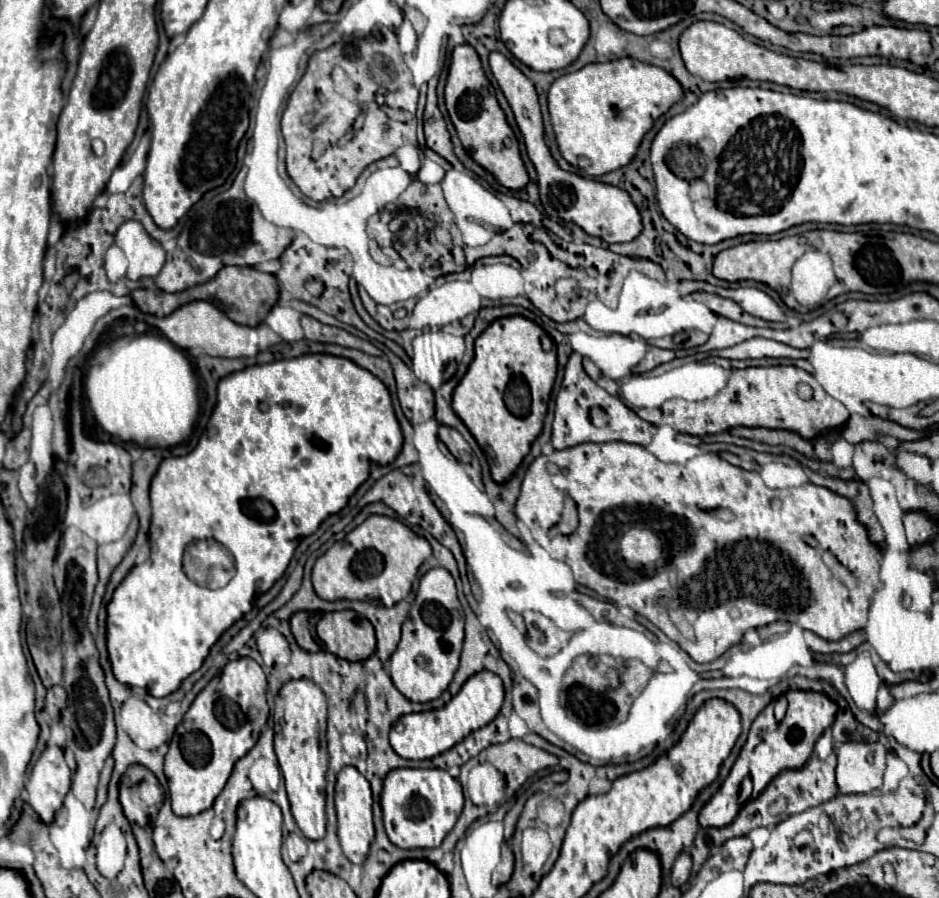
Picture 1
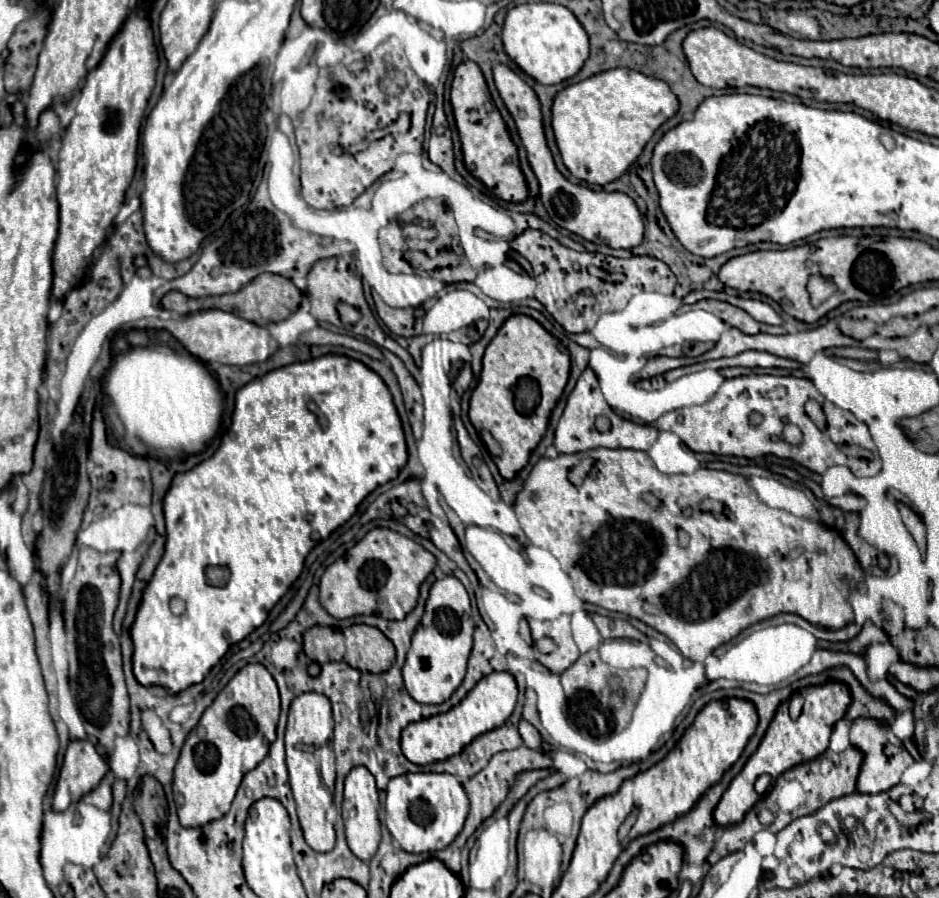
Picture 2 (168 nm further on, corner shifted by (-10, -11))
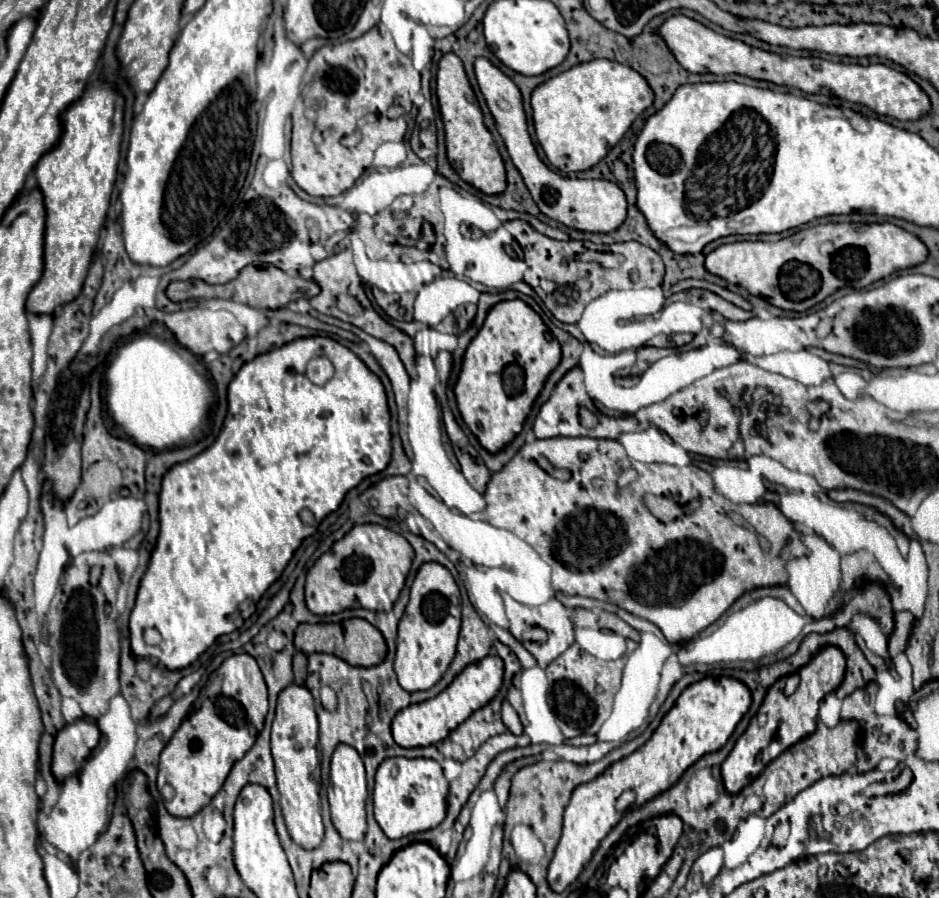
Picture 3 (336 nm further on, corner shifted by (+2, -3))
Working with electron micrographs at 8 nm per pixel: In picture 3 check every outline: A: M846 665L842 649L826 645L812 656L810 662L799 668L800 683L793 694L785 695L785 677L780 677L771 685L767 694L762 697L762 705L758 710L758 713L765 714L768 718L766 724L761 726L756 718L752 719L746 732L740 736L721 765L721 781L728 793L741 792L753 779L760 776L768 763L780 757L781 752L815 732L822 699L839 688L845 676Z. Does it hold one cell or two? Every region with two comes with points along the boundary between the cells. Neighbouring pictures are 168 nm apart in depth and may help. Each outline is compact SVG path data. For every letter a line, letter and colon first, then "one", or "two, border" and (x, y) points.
A: one

